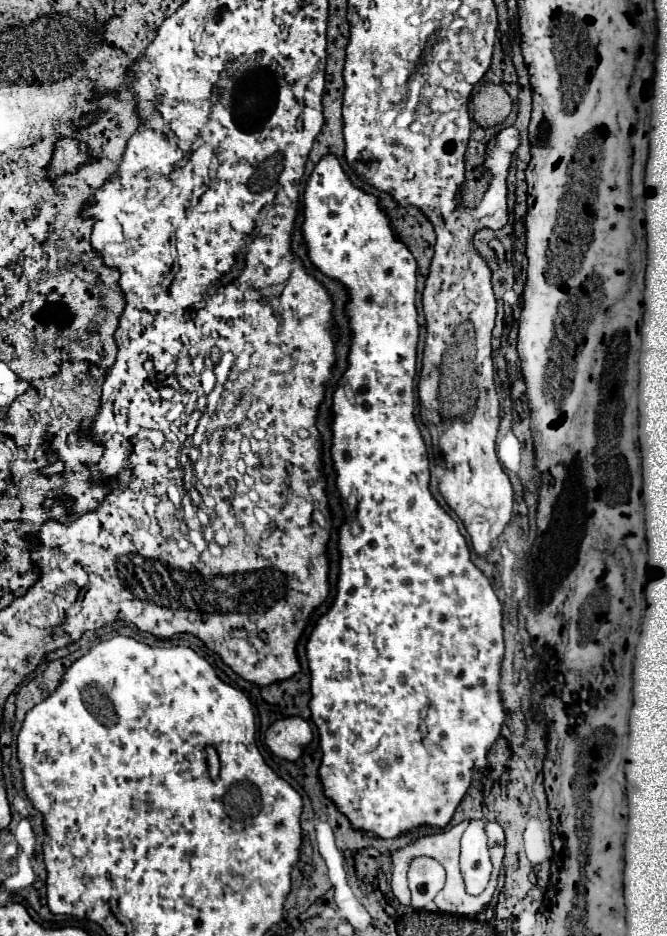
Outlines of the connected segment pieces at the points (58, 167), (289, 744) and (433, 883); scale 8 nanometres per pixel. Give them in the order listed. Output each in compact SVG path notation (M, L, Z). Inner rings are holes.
M62 137L54 143L54 153L48 165L48 179L54 181L56 177L64 173L76 173L82 165L94 163L96 159L90 155L88 147L74 139L74 137Z
M286 717L270 725L266 733L266 745L278 757L296 761L312 745L314 733L310 723L299 717Z
M414 857L408 867L408 885L412 891L412 907L436 911L434 897L444 887L446 871L432 857Z

